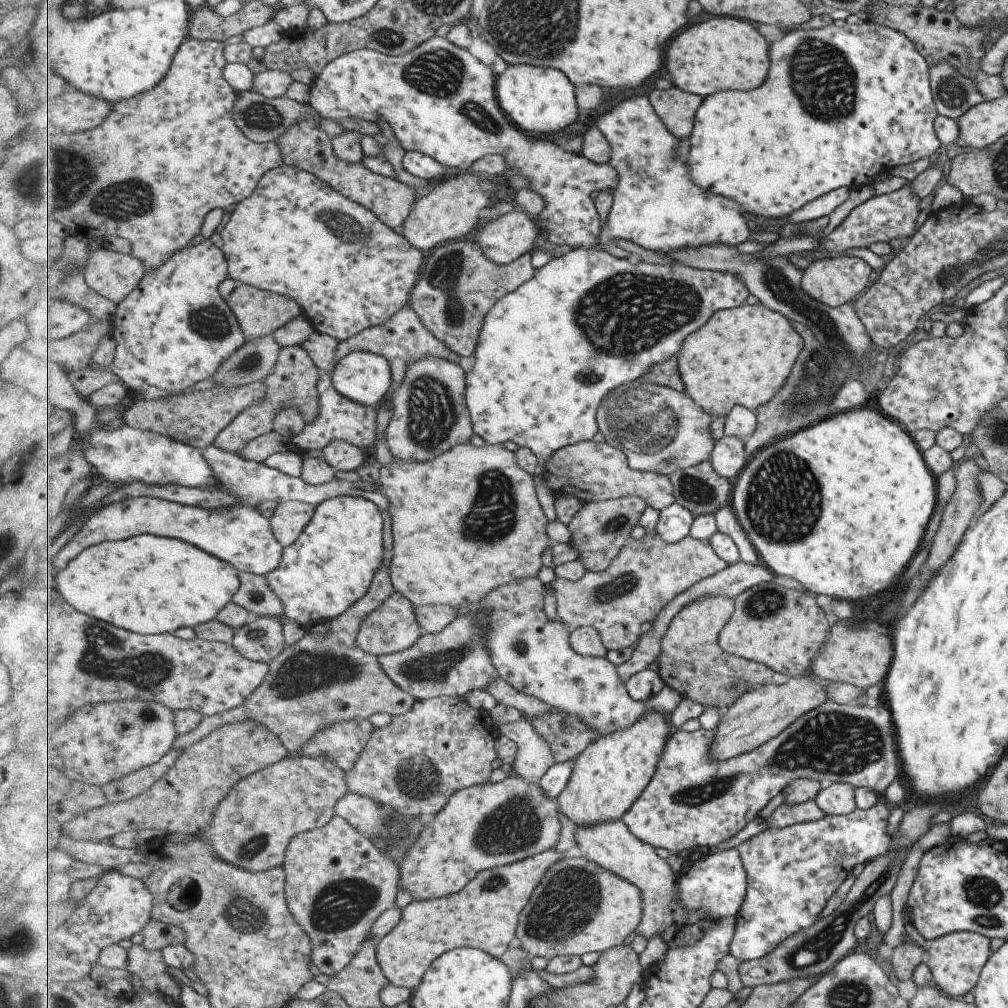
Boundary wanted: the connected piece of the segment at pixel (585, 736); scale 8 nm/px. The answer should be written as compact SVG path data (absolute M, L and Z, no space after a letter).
M551 708L540 717L535 717L531 724L549 743L555 763L575 762L596 738L596 732L588 722L563 709Z

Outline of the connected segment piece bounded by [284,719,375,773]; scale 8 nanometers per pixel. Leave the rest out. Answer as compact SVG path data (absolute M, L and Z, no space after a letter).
M370 719L339 721L315 732L297 752L288 752L285 760L323 756L337 765L339 771L351 770L371 740L374 724Z

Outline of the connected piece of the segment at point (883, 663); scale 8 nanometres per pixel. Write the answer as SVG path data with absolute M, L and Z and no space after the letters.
M838 620L829 631L822 653L813 662L811 674L825 682L847 682L860 689L879 685L887 674L892 657L891 638L877 630L854 629Z

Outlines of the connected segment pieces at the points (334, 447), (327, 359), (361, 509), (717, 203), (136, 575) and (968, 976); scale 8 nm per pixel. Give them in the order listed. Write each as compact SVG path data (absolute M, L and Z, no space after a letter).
M333 441L323 450L326 461L336 470L354 470L363 466L368 452L347 441Z
M315 330L302 346L322 372L331 373L339 360L336 358L339 343L340 340L333 335L321 334Z
M341 495L327 499L317 506L316 514L308 528L304 530L304 533L301 534L295 544L284 548L284 558L281 561L280 568L265 576L268 578L270 587L274 590L274 593L277 593L285 603L285 619L295 621L307 629L323 621L335 621L349 607L352 607L357 601L360 601L369 592L376 574L382 568L383 558L385 558L385 538L383 536L385 536L385 532L383 532L383 512L381 512L381 508L377 506L377 503L371 499L362 497L361 495Z
M649 96L621 101L602 114L597 125L611 143L610 163L620 176L602 240L629 240L647 250L667 253L711 245L735 247L749 240L751 228L741 203L693 182L690 164L677 156L681 139L657 114Z
M153 534L92 546L69 562L67 569L54 573L52 582L53 590L75 610L144 635L174 633L217 619L241 586L240 570L225 559L187 541Z
M959 931L933 939L927 949L925 964L930 970L935 987L943 994L957 998L971 992L989 958L989 939L979 933Z

